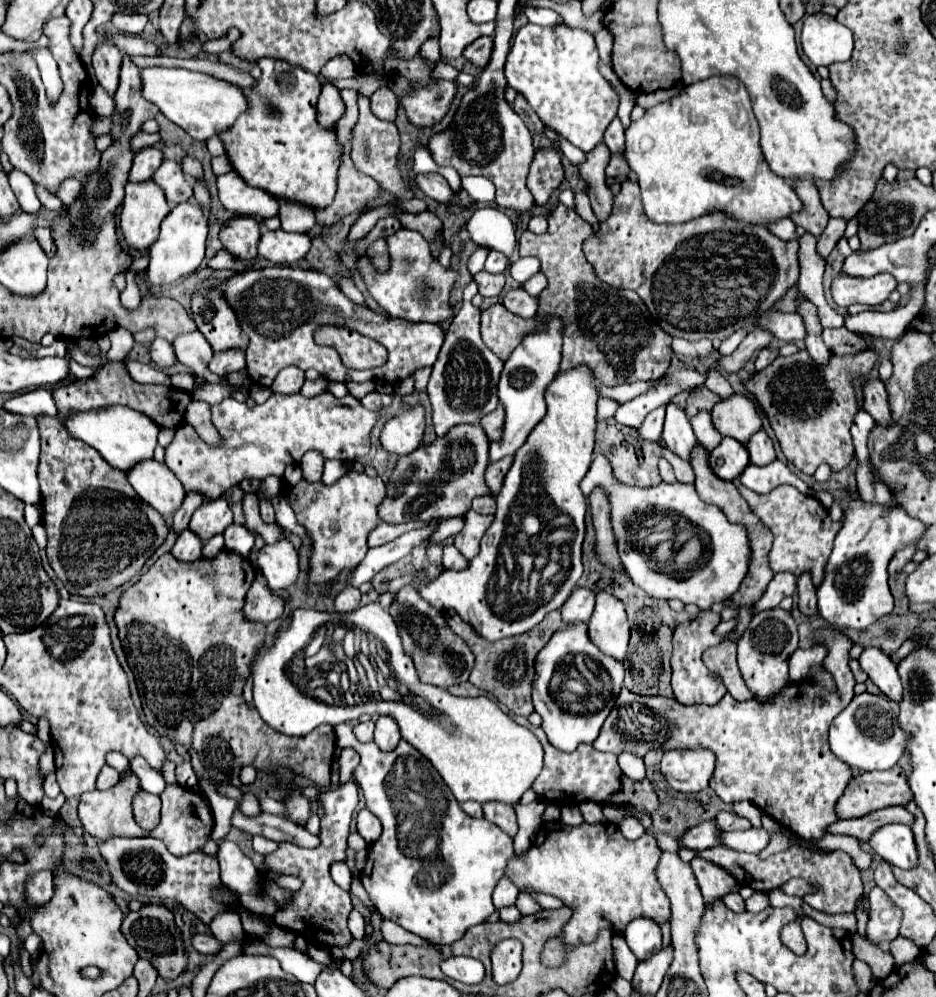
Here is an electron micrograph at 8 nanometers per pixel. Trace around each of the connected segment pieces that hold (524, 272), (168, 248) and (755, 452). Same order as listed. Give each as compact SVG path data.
M518 258L516 262L510 264L510 274L520 284L529 280L538 270L540 270L540 262L536 262L534 258Z
M182 202L170 210L160 226L158 240L150 246L150 266L146 278L152 284L170 284L186 274L192 274L204 258L204 242L208 236L208 220L204 218L204 208L200 204Z
M758 430L750 442L748 442L748 452L750 452L750 462L756 466L768 464L772 460L776 460L776 452L774 452L774 444L768 438L768 434L764 430Z

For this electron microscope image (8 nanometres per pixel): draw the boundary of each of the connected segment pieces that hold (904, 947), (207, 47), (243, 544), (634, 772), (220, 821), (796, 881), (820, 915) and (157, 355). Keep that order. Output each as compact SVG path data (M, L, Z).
M898 936L896 940L892 940L888 944L888 950L890 950L892 958L894 958L894 966L896 968L902 966L904 962L912 962L912 960L916 960L920 956L920 948L912 940L902 938L902 936Z
M232 30L232 32L228 32L227 36L204 42L202 49L208 54L219 55L230 48L230 44L232 44L232 40L236 40L236 36L240 36L240 34L236 30Z
M236 522L224 530L224 540L228 550L240 552L242 556L248 556L250 548L254 546L254 534L244 524L236 524Z
M622 752L618 756L618 762L620 762L620 768L622 772L632 778L632 780L642 780L644 778L644 760L640 756L634 756L630 752Z
M200 780L198 786L204 792L204 798L206 798L206 802L208 802L210 810L212 810L212 816L214 816L214 828L212 828L210 838L214 842L220 842L228 834L228 830L230 830L230 816L234 812L236 802L228 800L226 796L220 796L210 782L212 780Z
M792 878L790 882L786 882L786 884L782 886L782 890L784 890L786 894L804 898L804 896L810 892L810 886L808 886L808 882L804 882L804 880L800 880L800 878Z
M802 902L802 912L804 912L806 916L810 916L812 920L824 924L824 926L836 926L836 928L844 928L844 930L848 930L848 932L856 932L856 912L830 916L830 914L824 914L824 912L814 910L814 908L808 906L806 902Z
M156 338L154 344L150 344L150 356L152 360L160 366L160 368L170 368L176 364L176 354L170 342L166 342L164 338Z

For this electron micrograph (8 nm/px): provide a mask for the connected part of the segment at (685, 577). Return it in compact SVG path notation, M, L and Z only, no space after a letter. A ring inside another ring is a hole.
M596 456L588 474L584 476L584 480L580 484L584 496L588 496L596 484L604 484L604 488L608 488L608 496L610 496L610 504L612 504L612 526L614 526L614 534L616 534L620 560L622 560L626 572L630 574L632 582L636 586L640 586L642 590L646 590L652 598L662 598L662 600L678 598L684 604L696 604L698 608L708 610L714 602L722 602L722 600L730 598L740 588L740 582L748 574L748 562L750 562L750 554L752 554L746 528L742 524L728 522L728 518L724 516L724 512L718 506L702 502L694 490L694 484L682 484L682 482L664 484L662 482L648 490L628 488L628 486L616 484L616 480L612 480L612 468L608 468L608 460L604 460L604 456ZM642 510L670 510L674 514L688 518L692 524L698 524L698 538L702 542L702 554L694 562L694 574L660 572L654 566L654 562L642 554L638 542L630 538L632 524L638 524L642 520L642 516L638 516Z

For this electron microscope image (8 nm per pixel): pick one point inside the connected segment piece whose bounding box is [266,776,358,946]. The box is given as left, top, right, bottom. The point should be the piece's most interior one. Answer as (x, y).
(319, 911)

